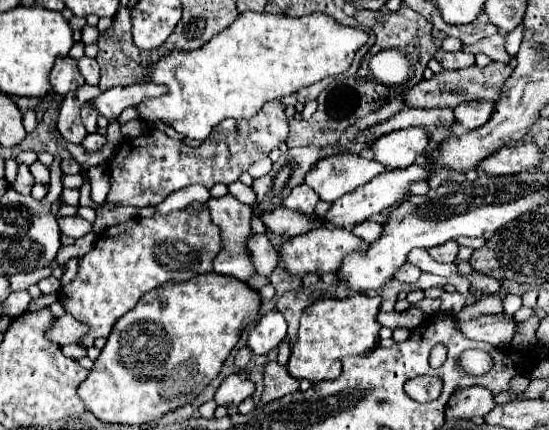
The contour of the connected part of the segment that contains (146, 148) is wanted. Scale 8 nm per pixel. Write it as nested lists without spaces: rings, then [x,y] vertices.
[[[270,101],[256,117],[236,121],[236,135],[222,131],[214,141],[206,141],[196,149],[166,137],[162,131],[148,131],[132,141],[124,139],[110,163],[110,191],[106,195],[106,203],[156,207],[168,193],[192,183],[200,183],[208,189],[216,183],[234,183],[254,161],[266,157],[272,149],[286,141],[288,119],[284,109],[286,107],[280,101]]]

